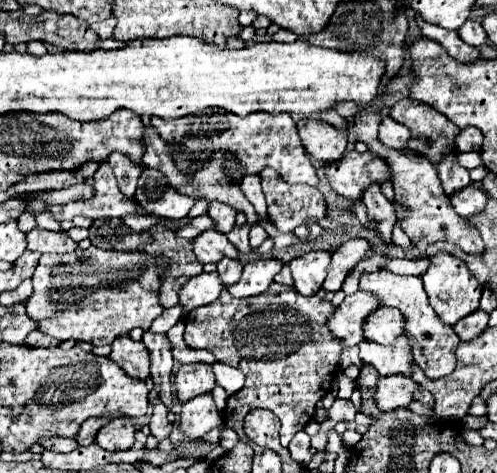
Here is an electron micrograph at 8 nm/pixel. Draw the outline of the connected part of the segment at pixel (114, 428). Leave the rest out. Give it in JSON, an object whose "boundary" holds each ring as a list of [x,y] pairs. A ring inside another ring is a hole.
{"boundary":[[[127,417],[111,419],[107,425],[99,429],[95,443],[105,451],[131,449],[131,445],[135,443],[135,427]]]}

